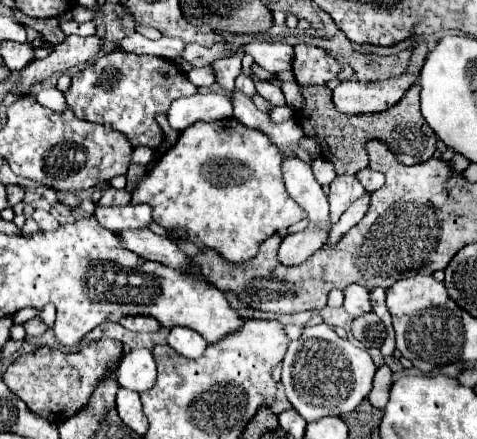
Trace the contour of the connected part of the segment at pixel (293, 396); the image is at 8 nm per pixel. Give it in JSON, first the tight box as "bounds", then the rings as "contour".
{"bounds":[282,324,376,422],"contour":[[[326,324],[304,328],[300,340],[290,342],[282,360],[282,384],[286,396],[306,422],[330,414],[342,416],[352,412],[372,390],[374,372],[376,366],[370,354],[354,346],[350,340],[340,338]]]}

